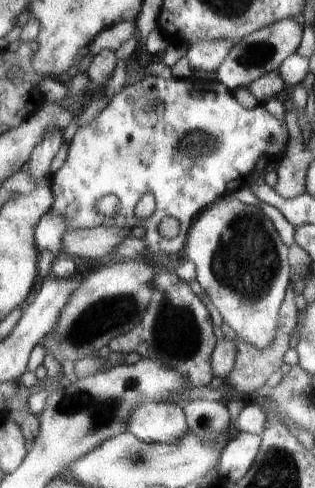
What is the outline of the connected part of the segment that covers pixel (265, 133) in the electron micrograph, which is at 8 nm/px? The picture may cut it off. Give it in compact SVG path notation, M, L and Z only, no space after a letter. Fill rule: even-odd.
M146 76L128 83L110 99L110 103L105 105L94 121L86 127L78 128L75 133L63 165L49 177L49 188L55 197L51 212L62 214L69 221L67 229L116 226L132 230L134 227L144 227L148 256L178 253L187 243L188 229L194 223L194 215L214 203L220 195L226 196L226 193L236 191L240 177L242 181L250 181L262 153L268 155L268 159L276 157L290 141L287 122L275 118L263 103L253 108L243 107L232 95L228 97L228 91L222 85L216 91L216 82L216 79L204 82L192 77L165 80L157 76ZM146 104L152 109L152 114L156 114L154 121L158 121L158 125L154 127L140 125L145 120L139 114L139 107ZM111 193L120 201L120 210L115 218L99 215L94 209L99 199ZM146 193L154 195L156 209L149 219L138 220L134 216L134 207ZM164 217L174 217L180 222L180 231L172 240L158 233L158 224Z

